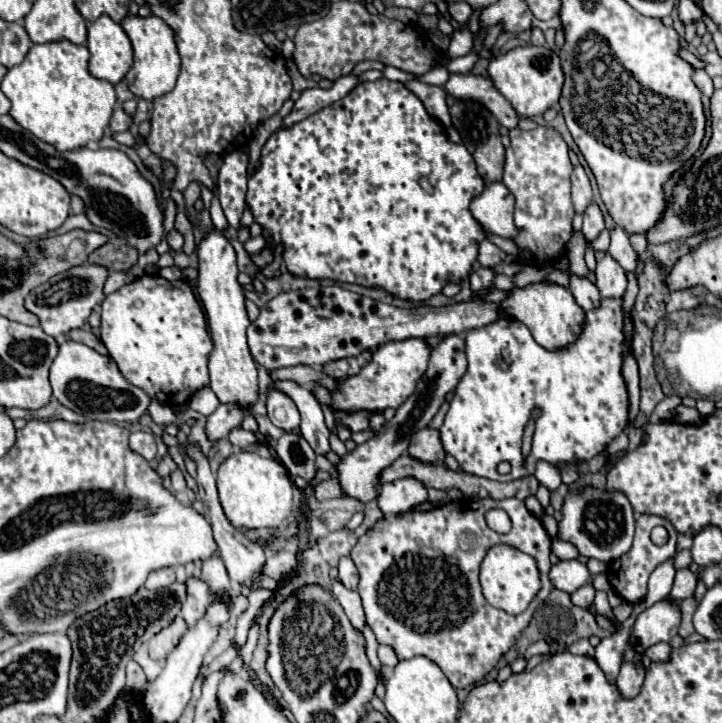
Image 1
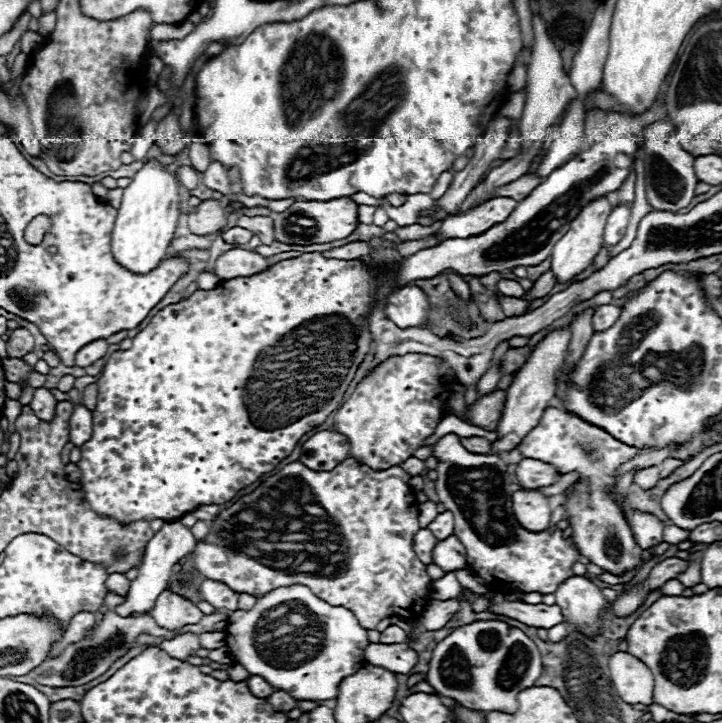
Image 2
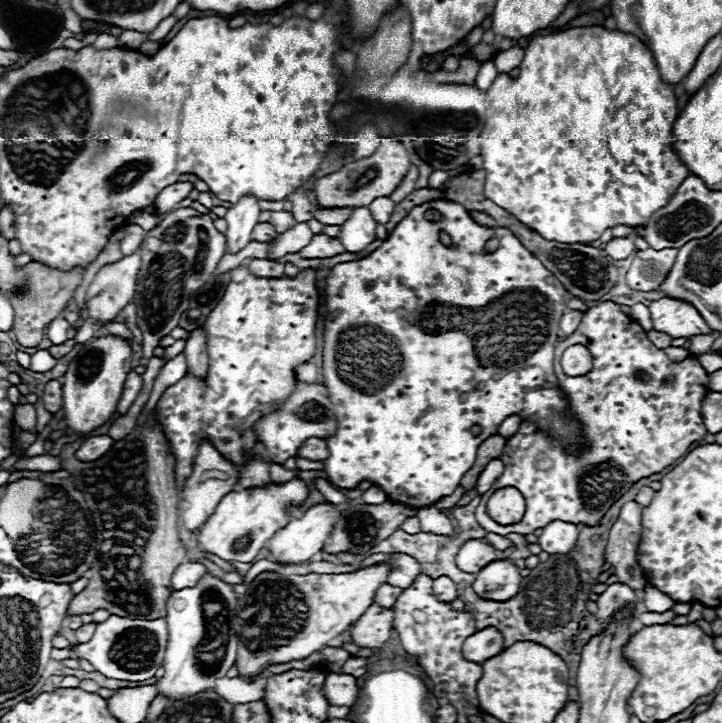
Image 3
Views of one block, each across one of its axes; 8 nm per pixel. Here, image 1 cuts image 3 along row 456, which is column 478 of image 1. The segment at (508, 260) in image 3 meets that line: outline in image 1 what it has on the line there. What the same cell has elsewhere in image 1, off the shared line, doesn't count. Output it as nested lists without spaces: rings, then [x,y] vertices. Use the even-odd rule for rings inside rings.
[[[602,300],[598,308],[588,310],[584,318],[582,334],[562,350],[542,348],[532,338],[530,330],[512,318],[500,318],[488,326],[468,330],[464,340],[466,340],[468,370],[456,386],[456,394],[450,402],[450,410],[440,428],[444,450],[458,460],[464,472],[498,482],[510,482],[534,474],[536,460],[546,460],[550,464],[590,460],[596,454],[600,454],[628,426],[630,400],[622,376],[622,364],[624,364],[624,354],[630,350],[630,342],[626,340],[624,334],[622,300]],[[536,406],[542,410],[542,414],[536,420],[532,450],[528,454],[528,468],[524,468],[522,434]],[[504,460],[510,462],[512,470],[502,476],[498,474],[496,468]]]

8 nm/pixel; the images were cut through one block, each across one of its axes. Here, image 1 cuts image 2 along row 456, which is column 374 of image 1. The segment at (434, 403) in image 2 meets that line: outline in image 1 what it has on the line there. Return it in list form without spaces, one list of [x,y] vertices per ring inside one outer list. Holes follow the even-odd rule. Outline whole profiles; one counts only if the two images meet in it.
[[[408,338],[408,340],[394,340],[386,342],[384,346],[378,346],[368,366],[360,370],[360,374],[344,380],[338,384],[338,392],[330,396],[330,392],[314,384],[314,396],[320,404],[328,404],[342,412],[358,412],[358,410],[386,410],[386,408],[398,408],[404,404],[412,392],[416,390],[418,380],[428,368],[430,358],[430,346],[424,338]]]

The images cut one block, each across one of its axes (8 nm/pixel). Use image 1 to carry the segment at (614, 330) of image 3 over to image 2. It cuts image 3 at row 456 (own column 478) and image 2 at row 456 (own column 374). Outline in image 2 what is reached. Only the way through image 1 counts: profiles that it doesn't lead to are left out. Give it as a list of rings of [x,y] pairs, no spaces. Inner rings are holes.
[[[548,406],[536,428],[528,432],[528,436],[518,444],[518,450],[524,458],[536,458],[550,466],[554,466],[560,474],[578,472],[580,478],[572,488],[566,490],[564,508],[568,514],[568,522],[572,528],[572,540],[580,556],[588,558],[592,564],[620,574],[624,570],[640,568],[642,548],[636,544],[630,524],[622,512],[622,506],[610,496],[612,486],[616,484],[614,472],[636,454],[642,454],[644,448],[634,448],[614,440],[604,428],[598,428],[580,416],[574,416],[568,410],[560,410]]]

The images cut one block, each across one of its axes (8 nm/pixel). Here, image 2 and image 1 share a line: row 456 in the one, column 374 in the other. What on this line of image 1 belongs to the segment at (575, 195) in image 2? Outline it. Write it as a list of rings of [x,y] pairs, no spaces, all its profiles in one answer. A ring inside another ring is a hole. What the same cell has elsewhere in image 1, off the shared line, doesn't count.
[[[380,78],[376,82],[362,82],[352,92],[348,92],[342,100],[322,108],[320,112],[308,116],[304,122],[298,122],[292,126],[292,130],[278,130],[270,136],[270,140],[262,148],[262,166],[250,176],[248,180],[248,208],[254,214],[254,220],[264,228],[264,236],[272,236],[274,244],[282,242],[286,246],[284,252],[284,264],[292,274],[298,274],[302,278],[330,278],[340,282],[354,282],[362,286],[382,286],[384,290],[392,292],[398,298],[422,302],[430,296],[442,292],[446,280],[448,282],[462,282],[478,256],[478,246],[484,240],[484,230],[476,226],[476,220],[472,218],[468,206],[476,192],[484,190],[484,180],[476,172],[476,164],[472,154],[462,146],[448,140],[444,134],[442,124],[438,124],[424,108],[420,98],[410,92],[402,82],[390,82],[386,78]],[[420,178],[428,178],[432,192],[424,190],[420,186]]]

